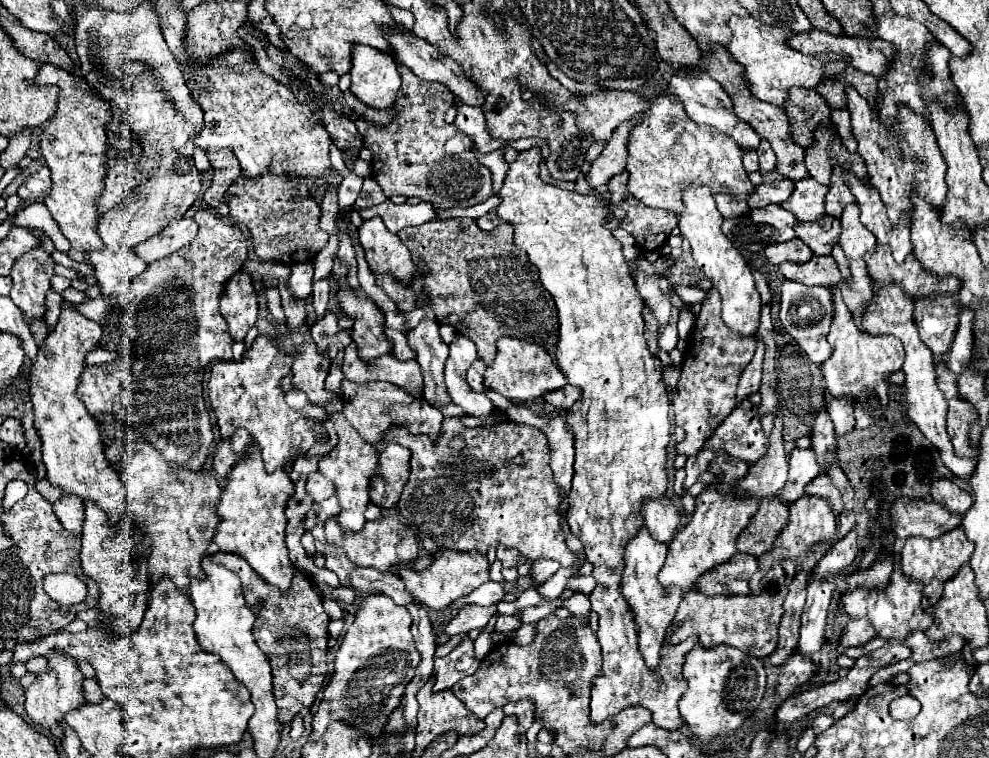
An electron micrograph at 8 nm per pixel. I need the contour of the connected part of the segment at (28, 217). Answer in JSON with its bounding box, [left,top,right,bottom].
[11,204,69,252]

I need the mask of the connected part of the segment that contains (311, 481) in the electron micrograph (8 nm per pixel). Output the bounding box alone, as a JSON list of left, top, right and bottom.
[307,472,335,502]

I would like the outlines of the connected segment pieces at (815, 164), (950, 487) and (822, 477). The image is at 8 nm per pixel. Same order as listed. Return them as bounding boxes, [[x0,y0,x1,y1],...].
[[805,126,831,186],[931,480,973,516],[805,474,843,512]]

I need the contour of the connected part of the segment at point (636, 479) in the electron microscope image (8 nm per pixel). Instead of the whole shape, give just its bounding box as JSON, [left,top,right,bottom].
[497,148,699,730]

